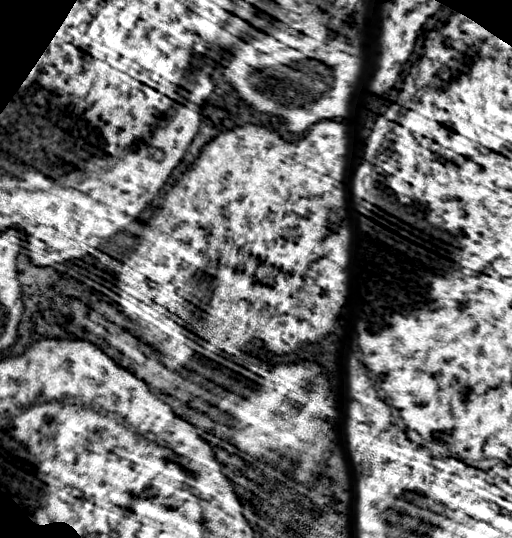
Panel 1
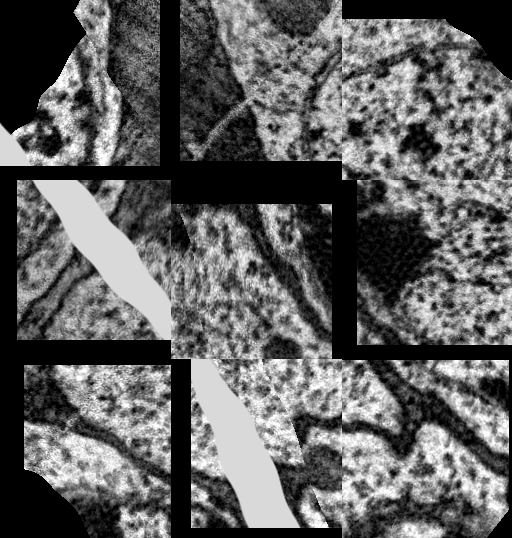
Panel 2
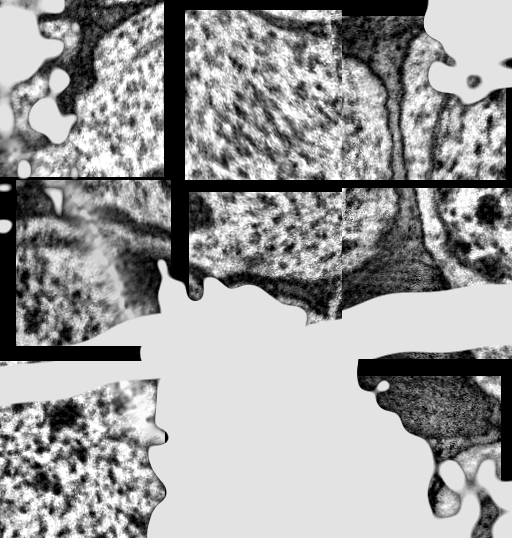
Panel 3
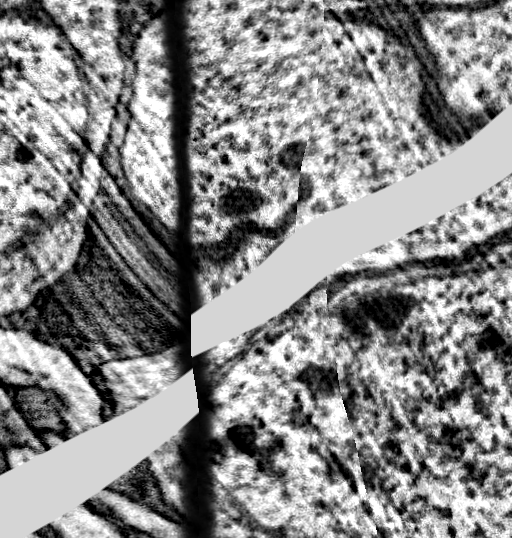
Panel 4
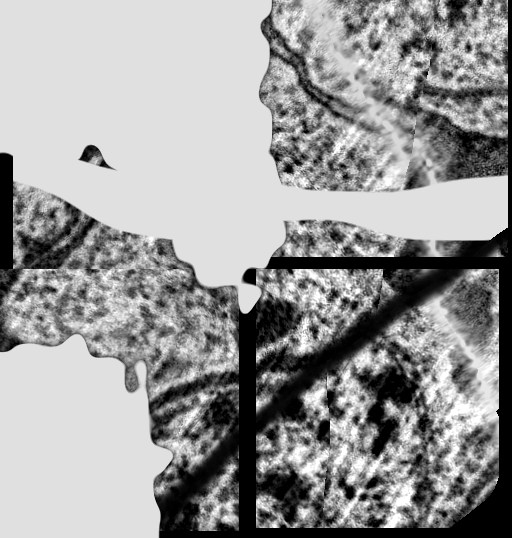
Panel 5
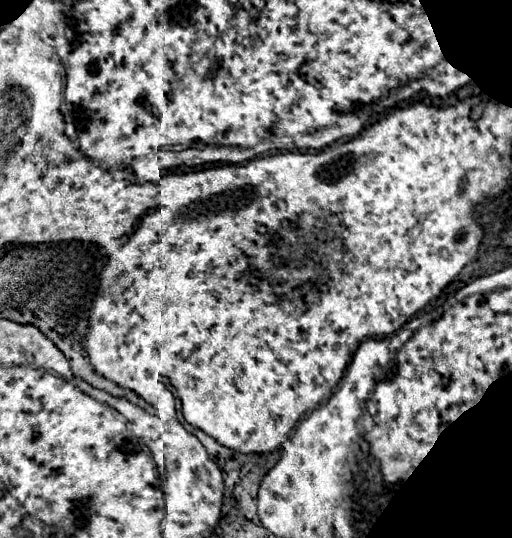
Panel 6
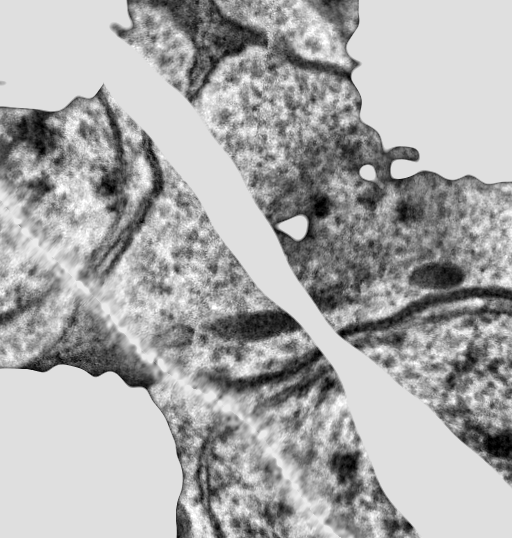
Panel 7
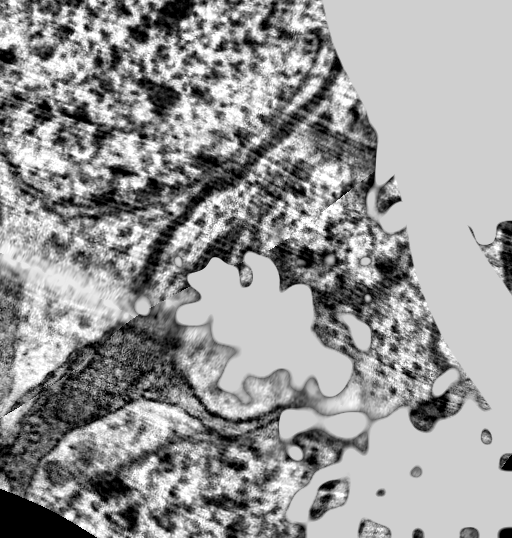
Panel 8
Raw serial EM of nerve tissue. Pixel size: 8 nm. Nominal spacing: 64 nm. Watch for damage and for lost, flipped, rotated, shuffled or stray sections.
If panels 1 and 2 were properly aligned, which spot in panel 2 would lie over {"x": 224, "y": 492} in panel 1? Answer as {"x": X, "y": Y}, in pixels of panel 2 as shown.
{"x": 109, "y": 115}

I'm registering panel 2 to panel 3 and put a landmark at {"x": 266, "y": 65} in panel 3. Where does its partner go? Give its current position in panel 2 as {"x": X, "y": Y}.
{"x": 152, "y": 416}

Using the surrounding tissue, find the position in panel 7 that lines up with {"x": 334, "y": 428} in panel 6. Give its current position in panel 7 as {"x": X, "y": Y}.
{"x": 321, "y": 38}

